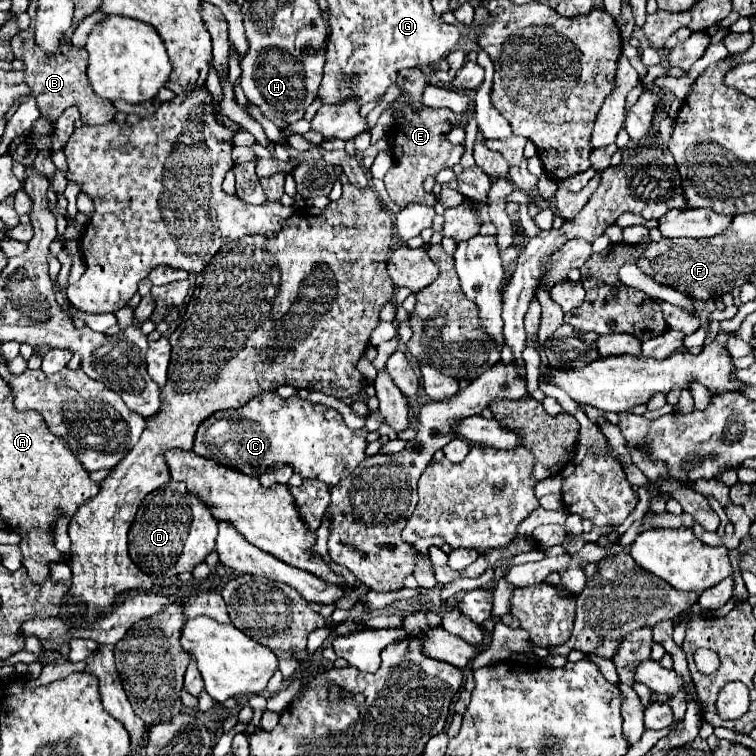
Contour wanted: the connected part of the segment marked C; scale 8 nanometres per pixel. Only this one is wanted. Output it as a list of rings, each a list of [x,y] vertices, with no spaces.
[[[272,390],[254,396],[242,406],[242,414],[236,410],[222,410],[204,420],[196,432],[194,452],[250,476],[260,476],[276,464],[288,464],[302,478],[318,478],[334,486],[366,458],[366,436],[366,428],[348,428],[340,412],[328,406],[312,404],[300,396],[284,400]]]

